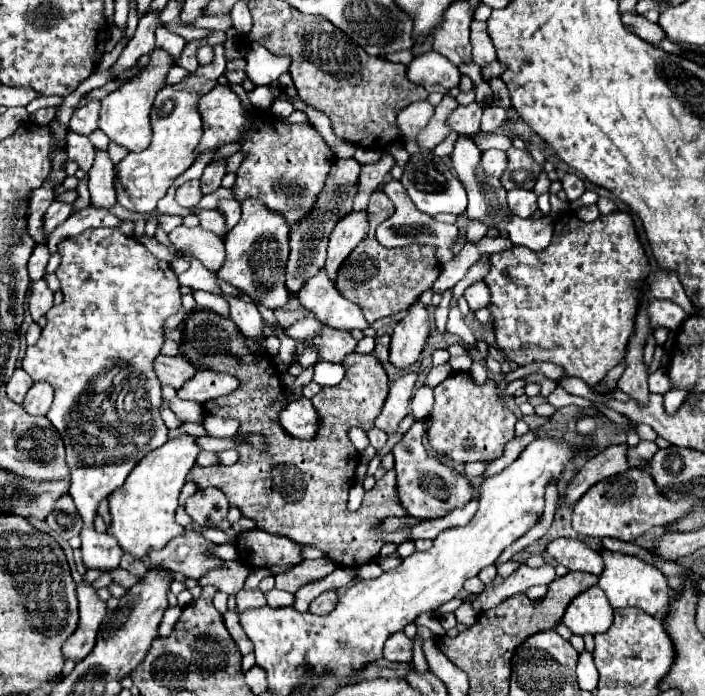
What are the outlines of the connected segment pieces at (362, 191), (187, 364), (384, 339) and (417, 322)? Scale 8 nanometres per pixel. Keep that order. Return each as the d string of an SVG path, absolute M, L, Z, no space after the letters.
M382 154L382 158L374 164L366 164L362 166L362 172L360 172L360 188L358 188L358 196L354 198L354 210L356 212L362 212L368 208L368 198L370 194L386 180L390 168L396 164L394 156L392 154Z
M178 354L174 358L158 356L158 360L154 362L154 372L162 384L180 390L198 372L198 368L184 354Z
M384 334L384 336L378 336L376 338L376 348L374 348L374 356L380 360L380 362L388 362L388 334Z
M416 302L408 310L408 316L402 322L398 322L398 326L392 332L390 362L396 368L412 366L420 358L420 352L428 340L428 332L428 312L420 302Z

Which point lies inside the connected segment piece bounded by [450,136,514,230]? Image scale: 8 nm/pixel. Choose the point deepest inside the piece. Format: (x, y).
(487, 203)

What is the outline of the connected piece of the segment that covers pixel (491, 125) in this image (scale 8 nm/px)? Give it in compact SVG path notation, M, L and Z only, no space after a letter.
M488 106L488 108L484 108L480 130L482 132L496 132L498 126L504 120L506 120L506 110L504 108L500 108L500 106Z

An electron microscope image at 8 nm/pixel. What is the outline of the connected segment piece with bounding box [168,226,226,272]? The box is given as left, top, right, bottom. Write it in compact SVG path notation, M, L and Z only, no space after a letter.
M178 226L168 234L168 238L178 250L186 250L194 258L198 258L210 272L218 272L222 268L226 258L224 240L214 232L202 230L200 226L196 228Z

